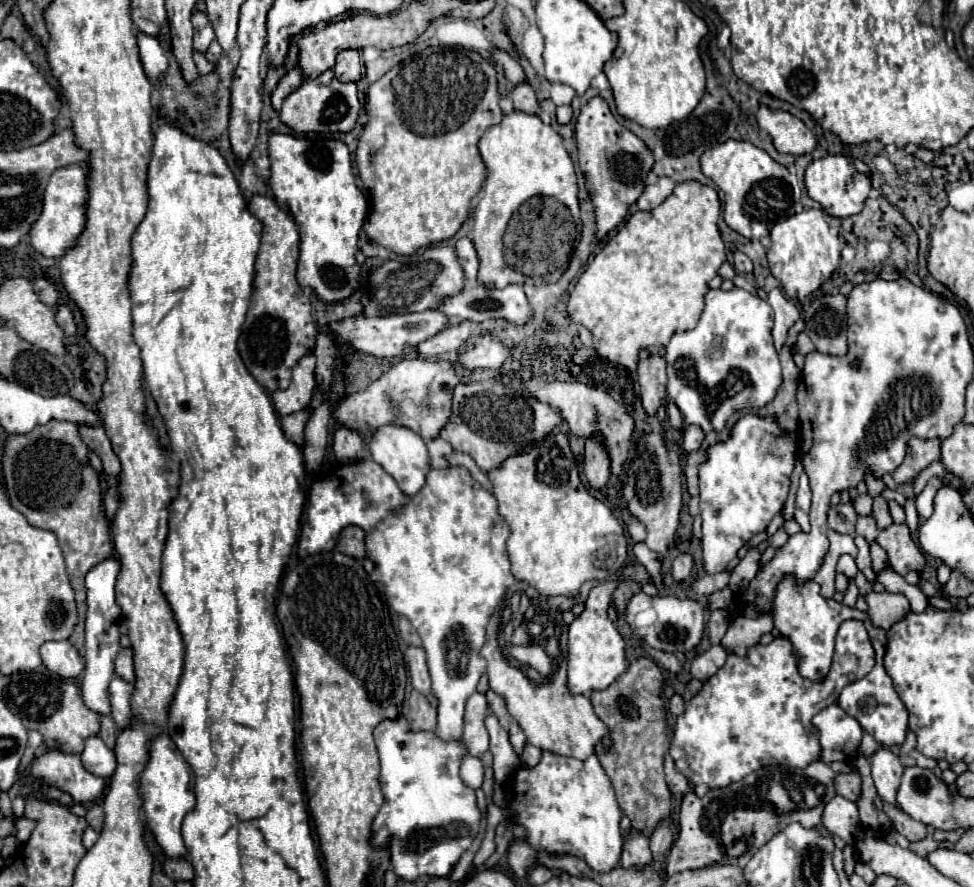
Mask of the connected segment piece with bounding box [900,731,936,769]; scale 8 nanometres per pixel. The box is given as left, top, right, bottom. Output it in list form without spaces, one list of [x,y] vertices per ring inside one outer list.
[[[908,731],[906,741],[900,745],[900,763],[902,763],[904,767],[910,767],[910,765],[928,767],[928,769],[934,769],[934,767],[936,767],[936,761],[934,761],[934,759],[924,757],[924,755],[916,749],[916,737],[912,735],[912,731]]]

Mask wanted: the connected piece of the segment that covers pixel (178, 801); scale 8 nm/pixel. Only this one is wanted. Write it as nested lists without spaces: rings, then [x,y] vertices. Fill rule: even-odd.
[[[160,735],[150,743],[150,761],[140,777],[140,793],[144,797],[144,805],[142,805],[144,815],[148,817],[148,823],[156,835],[158,845],[172,859],[186,857],[186,845],[182,841],[180,829],[182,829],[184,817],[196,805],[194,773],[168,735]]]

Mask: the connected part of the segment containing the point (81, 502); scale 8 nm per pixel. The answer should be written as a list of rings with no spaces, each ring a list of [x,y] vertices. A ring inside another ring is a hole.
[[[50,421],[36,427],[36,431],[22,435],[8,435],[4,443],[4,481],[12,507],[20,511],[30,525],[52,531],[62,547],[68,577],[78,601],[78,623],[68,641],[84,655],[84,613],[86,591],[84,575],[100,561],[112,557],[114,545],[108,529],[108,519],[102,513],[102,489],[96,471],[88,463],[88,447],[80,439],[78,427],[68,421]],[[66,507],[66,511],[58,511]]]

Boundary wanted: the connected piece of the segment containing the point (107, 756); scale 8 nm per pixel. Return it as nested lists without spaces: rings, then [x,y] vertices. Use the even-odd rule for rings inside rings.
[[[90,737],[86,741],[80,759],[82,759],[86,771],[90,771],[90,773],[94,773],[98,777],[104,777],[104,779],[108,779],[116,769],[114,751],[108,749],[102,743],[102,739],[98,739],[98,737]]]

